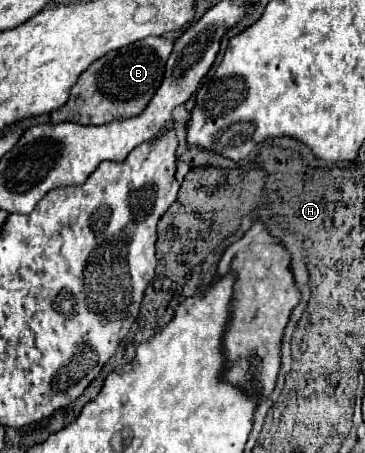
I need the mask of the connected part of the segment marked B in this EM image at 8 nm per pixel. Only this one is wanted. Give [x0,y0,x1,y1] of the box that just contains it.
[50,37,174,125]

